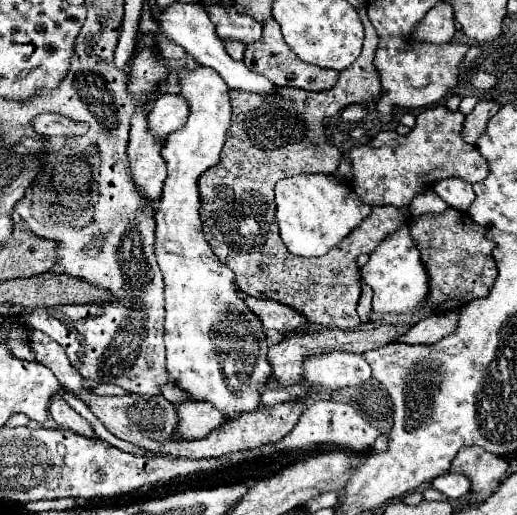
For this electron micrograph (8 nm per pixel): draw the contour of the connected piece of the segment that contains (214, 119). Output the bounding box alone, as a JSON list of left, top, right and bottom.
[155,65,271,421]

